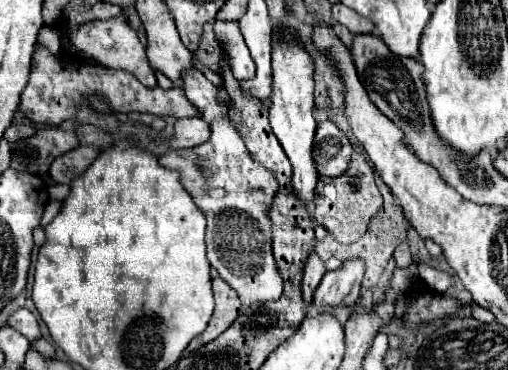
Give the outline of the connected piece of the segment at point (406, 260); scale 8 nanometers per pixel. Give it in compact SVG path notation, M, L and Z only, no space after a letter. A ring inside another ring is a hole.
M408 240L402 242L398 246L398 250L394 250L394 258L396 258L396 266L408 266L408 264L412 264L410 250L408 250Z

